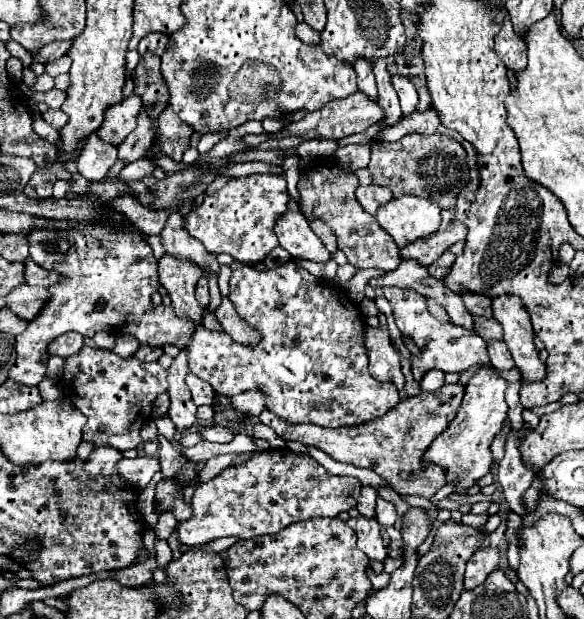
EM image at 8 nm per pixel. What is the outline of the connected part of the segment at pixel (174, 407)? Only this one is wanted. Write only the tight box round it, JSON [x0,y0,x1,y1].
[167,350,197,432]

